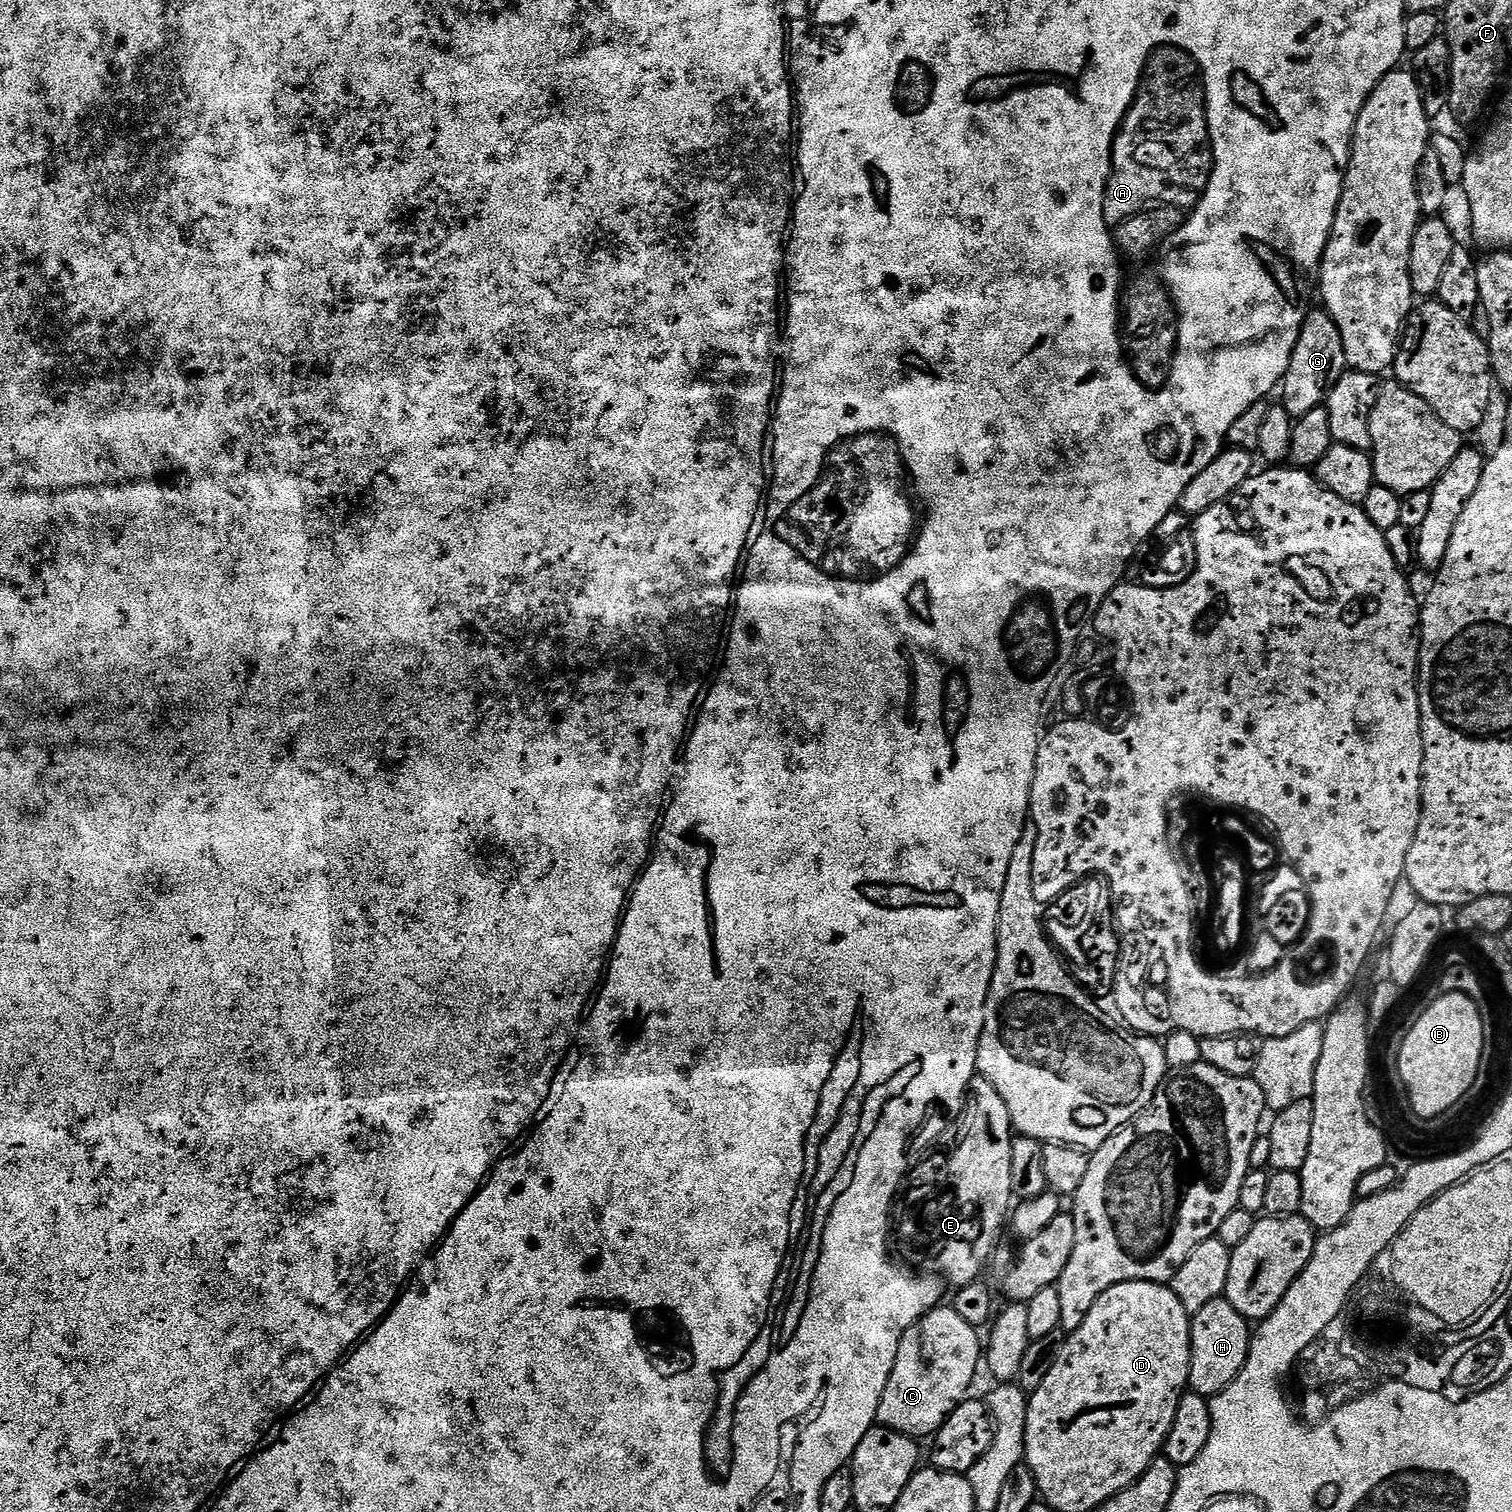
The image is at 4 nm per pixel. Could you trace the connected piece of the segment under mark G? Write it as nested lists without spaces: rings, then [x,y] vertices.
[[[1309,311],[1305,315],[1298,342],[1294,346],[1294,354],[1290,358],[1290,366],[1282,381],[1282,405],[1293,418],[1305,416],[1310,410],[1321,407],[1334,382],[1338,382],[1338,378],[1342,378],[1348,368],[1348,359],[1342,346],[1342,334],[1338,334],[1338,326],[1327,311],[1319,311]]]

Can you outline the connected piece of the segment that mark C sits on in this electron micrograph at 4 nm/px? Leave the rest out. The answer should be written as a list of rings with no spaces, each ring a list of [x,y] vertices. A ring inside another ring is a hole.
[[[952,1306],[933,1308],[916,1320],[898,1342],[898,1358],[894,1358],[894,1370],[890,1370],[886,1390],[882,1390],[876,1424],[913,1438],[935,1437],[950,1413],[969,1399],[976,1371],[982,1368],[980,1335]]]

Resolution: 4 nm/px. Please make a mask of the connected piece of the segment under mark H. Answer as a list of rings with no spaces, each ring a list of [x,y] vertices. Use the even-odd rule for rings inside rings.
[[[1226,1299],[1206,1302],[1202,1310],[1191,1317],[1192,1326],[1192,1357],[1190,1358],[1190,1374],[1188,1388],[1199,1396],[1211,1398],[1217,1396],[1242,1370],[1248,1357],[1250,1324],[1234,1306]]]

